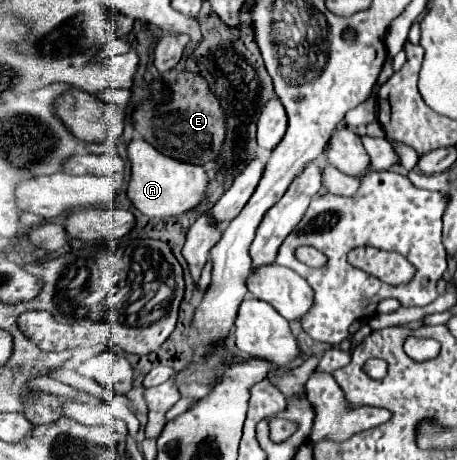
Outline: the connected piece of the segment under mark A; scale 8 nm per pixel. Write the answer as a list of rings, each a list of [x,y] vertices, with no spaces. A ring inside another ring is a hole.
[[[138,136],[126,144],[126,152],[130,160],[130,178],[128,178],[126,196],[132,202],[132,206],[142,214],[156,218],[178,216],[194,208],[204,198],[208,178],[202,166],[164,156]]]

